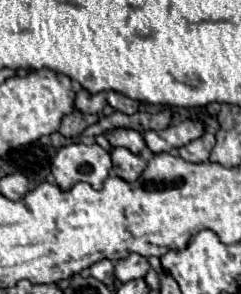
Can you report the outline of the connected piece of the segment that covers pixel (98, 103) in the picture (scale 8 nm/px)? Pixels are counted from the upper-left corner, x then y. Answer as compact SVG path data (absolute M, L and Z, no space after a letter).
M78 90L78 94L76 94L76 108L82 114L98 114L98 112L102 112L104 106L106 106L106 94L104 92L88 94L86 90Z

